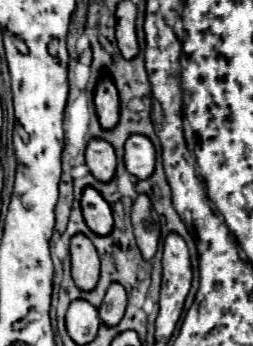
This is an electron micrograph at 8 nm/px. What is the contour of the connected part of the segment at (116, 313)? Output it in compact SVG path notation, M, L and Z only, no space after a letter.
M113 282L103 298L103 304L99 306L99 316L101 322L107 326L115 326L119 324L119 320L125 314L125 306L127 306L127 294L125 288L119 282Z

